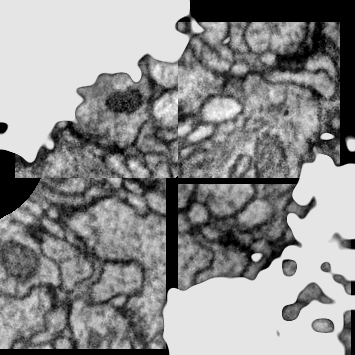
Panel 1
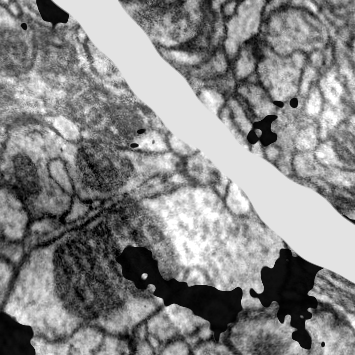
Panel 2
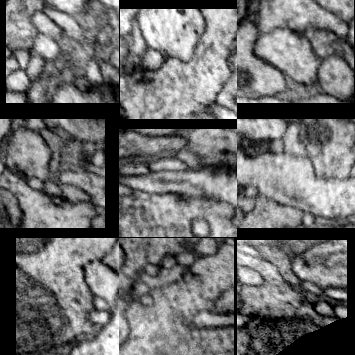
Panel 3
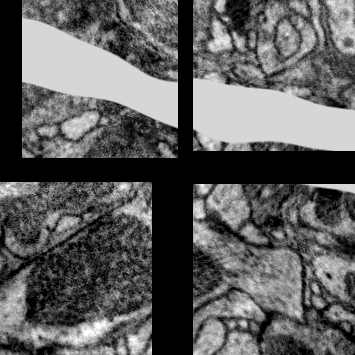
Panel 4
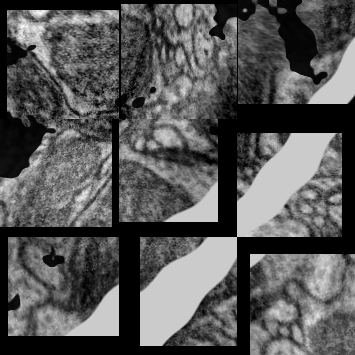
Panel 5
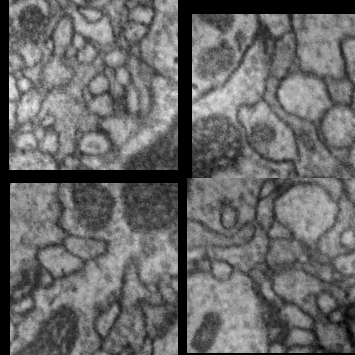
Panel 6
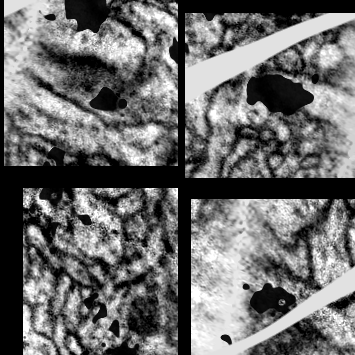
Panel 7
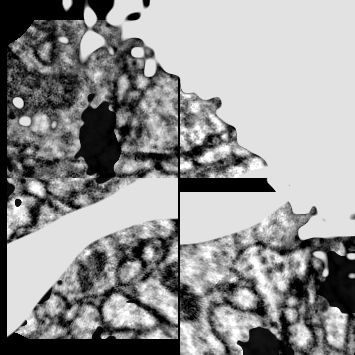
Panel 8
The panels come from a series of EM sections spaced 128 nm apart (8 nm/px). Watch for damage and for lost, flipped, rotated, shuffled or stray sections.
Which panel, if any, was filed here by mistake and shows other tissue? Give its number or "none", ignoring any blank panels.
7

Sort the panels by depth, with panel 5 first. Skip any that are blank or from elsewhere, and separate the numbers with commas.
5, 4, 2, 1, 8, 3, 6

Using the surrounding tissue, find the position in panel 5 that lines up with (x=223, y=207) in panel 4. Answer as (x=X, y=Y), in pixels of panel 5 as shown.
(x=174, y=126)

